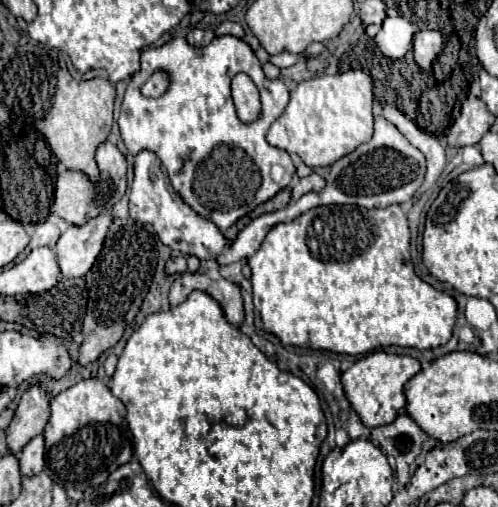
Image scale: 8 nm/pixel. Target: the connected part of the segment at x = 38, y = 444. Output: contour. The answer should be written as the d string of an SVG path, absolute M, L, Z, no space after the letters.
M36 435L28 441L28 445L18 453L18 461L22 475L38 475L44 469L44 435Z

